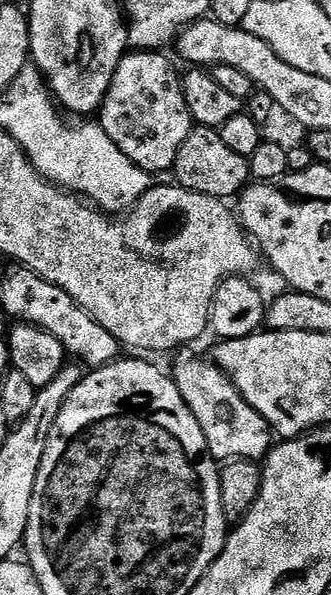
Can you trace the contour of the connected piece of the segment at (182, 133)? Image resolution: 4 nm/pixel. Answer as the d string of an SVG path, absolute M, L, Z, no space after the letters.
M129 50L122 57L104 104L98 112L100 128L144 171L171 172L176 165L178 149L193 129L192 114L186 109L181 72L172 68L170 60L160 51Z

